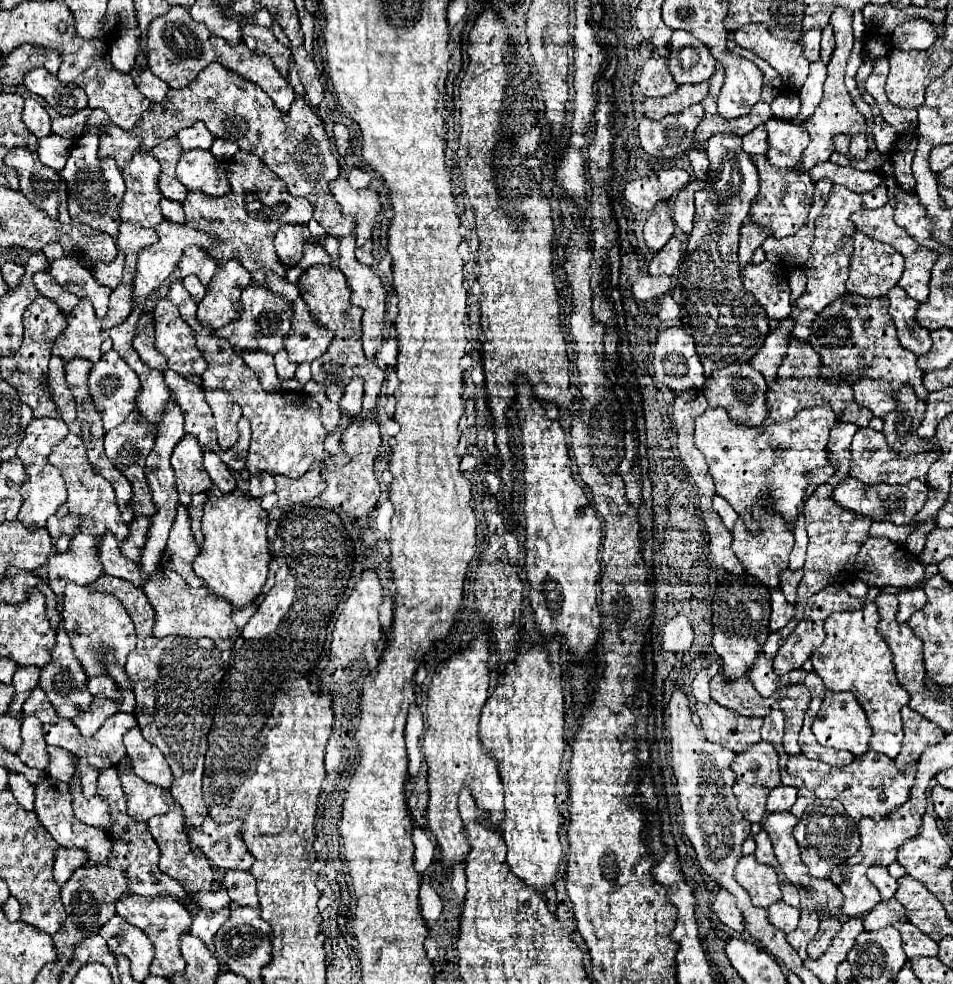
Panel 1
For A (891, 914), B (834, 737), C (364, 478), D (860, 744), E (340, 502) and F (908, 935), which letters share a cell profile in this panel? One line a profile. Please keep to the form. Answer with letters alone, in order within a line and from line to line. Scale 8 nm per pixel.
A
B D
C E
F

